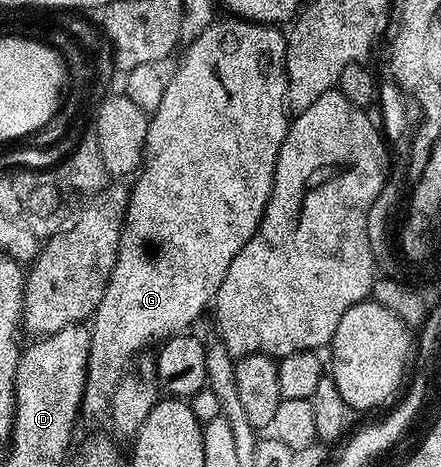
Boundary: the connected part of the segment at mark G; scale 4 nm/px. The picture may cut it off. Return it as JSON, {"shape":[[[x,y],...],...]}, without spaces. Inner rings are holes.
{"shape":[[[223,17],[214,21],[201,32],[186,48],[179,68],[167,79],[165,97],[161,97],[161,105],[150,116],[147,124],[147,146],[143,148],[143,166],[137,172],[127,201],[127,213],[123,216],[123,227],[119,234],[119,252],[111,275],[107,278],[107,287],[95,313],[89,320],[89,342],[87,345],[87,384],[86,390],[95,395],[110,396],[121,382],[124,374],[123,366],[138,353],[142,347],[151,342],[162,341],[188,330],[187,327],[199,313],[214,300],[219,291],[221,281],[237,253],[253,237],[259,228],[259,222],[267,208],[271,196],[271,186],[277,165],[277,153],[281,153],[281,145],[287,136],[289,126],[289,108],[287,106],[287,35],[278,26],[265,23],[251,23],[248,19]]]}

